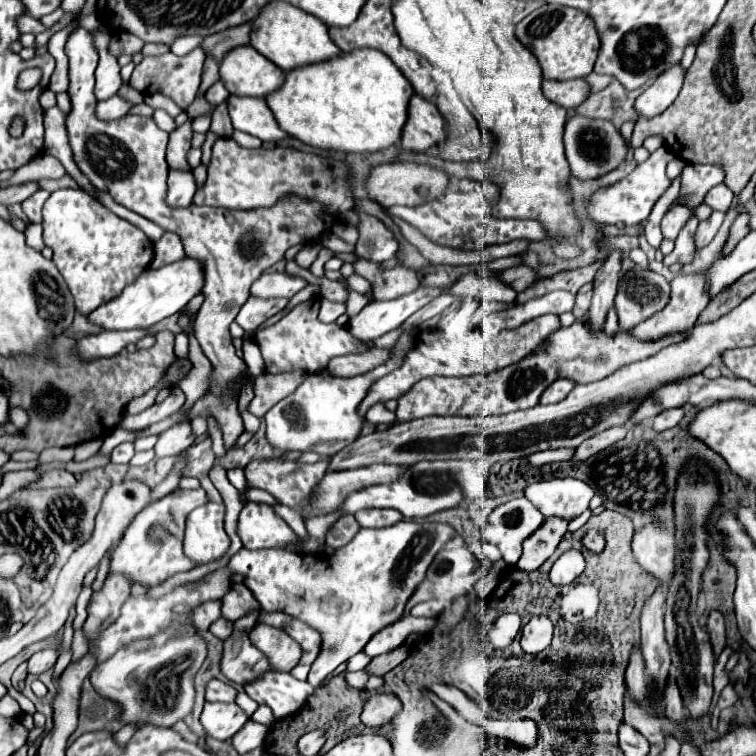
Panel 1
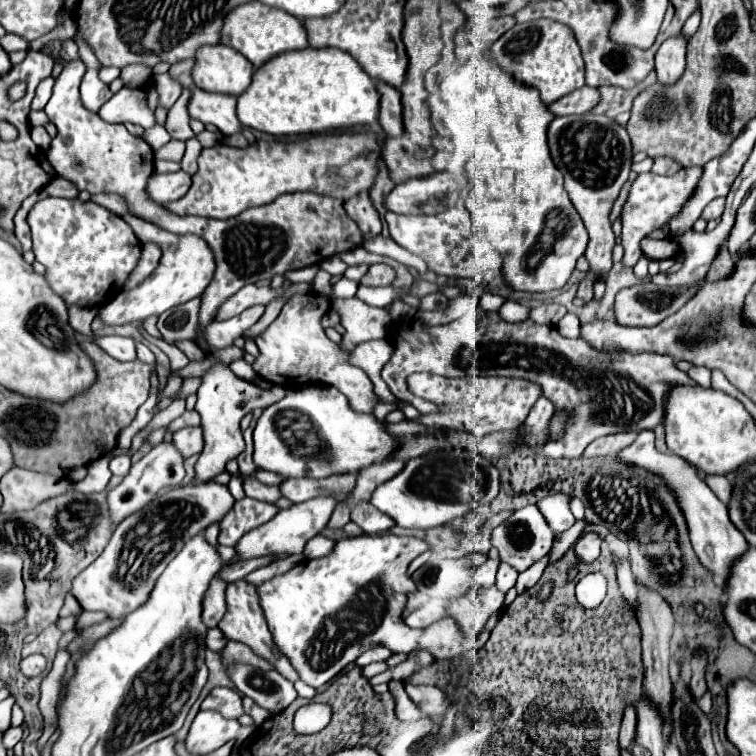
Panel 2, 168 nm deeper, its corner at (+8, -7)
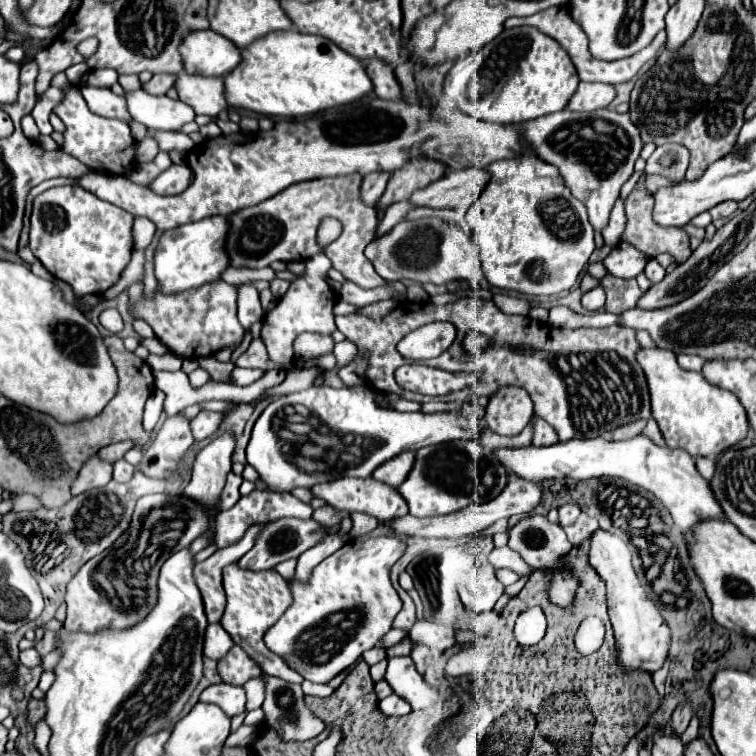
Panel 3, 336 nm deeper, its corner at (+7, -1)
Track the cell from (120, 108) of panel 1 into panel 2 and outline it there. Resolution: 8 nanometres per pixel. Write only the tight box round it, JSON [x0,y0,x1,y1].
[99,88,155,128]

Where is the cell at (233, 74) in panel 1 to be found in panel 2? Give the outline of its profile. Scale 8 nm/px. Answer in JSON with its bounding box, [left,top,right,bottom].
[191,46,253,96]

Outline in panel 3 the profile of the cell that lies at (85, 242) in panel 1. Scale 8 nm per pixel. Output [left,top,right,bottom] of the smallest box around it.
[30,186,134,296]

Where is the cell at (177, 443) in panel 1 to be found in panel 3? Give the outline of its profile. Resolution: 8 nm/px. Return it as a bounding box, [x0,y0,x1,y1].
[190,412,222,442]

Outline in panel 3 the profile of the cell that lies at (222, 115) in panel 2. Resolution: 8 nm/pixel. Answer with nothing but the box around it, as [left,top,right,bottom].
[176,72,228,116]

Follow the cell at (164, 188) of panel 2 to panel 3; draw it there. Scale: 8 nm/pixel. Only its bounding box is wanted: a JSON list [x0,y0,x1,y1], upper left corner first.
[150,164,192,196]

